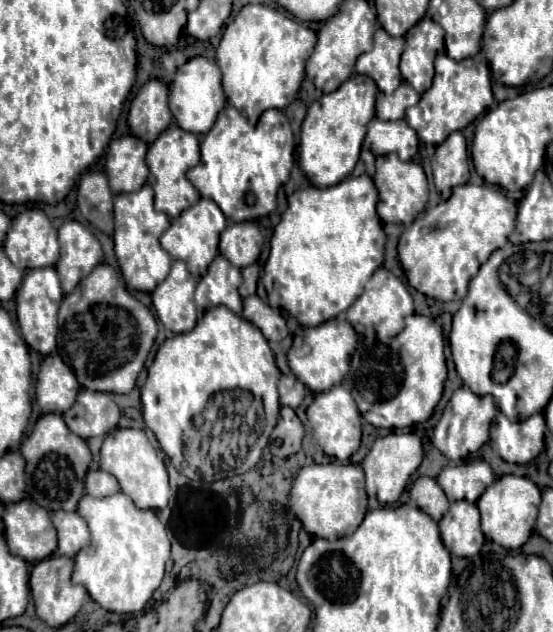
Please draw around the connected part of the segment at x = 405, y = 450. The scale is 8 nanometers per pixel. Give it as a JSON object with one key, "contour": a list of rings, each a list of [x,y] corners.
{"contour":[[[408,432],[408,434],[388,434],[384,438],[378,438],[372,444],[372,448],[366,454],[366,458],[362,460],[362,468],[364,468],[365,474],[365,489],[368,496],[375,497],[382,504],[396,502],[400,498],[400,494],[404,492],[408,478],[420,466],[422,456],[424,456],[422,442],[412,432]]]}

